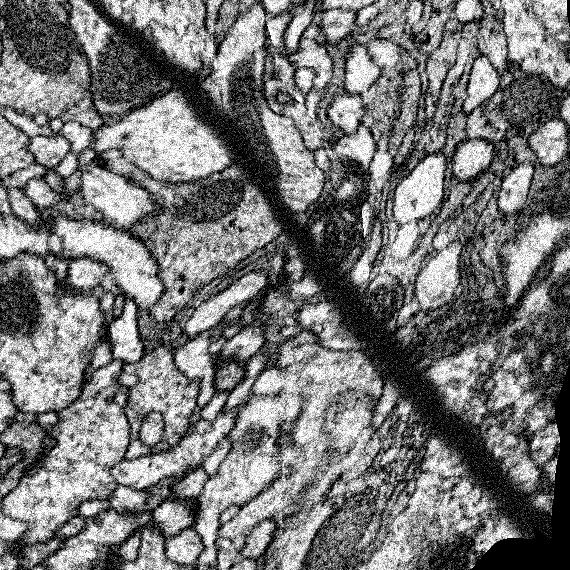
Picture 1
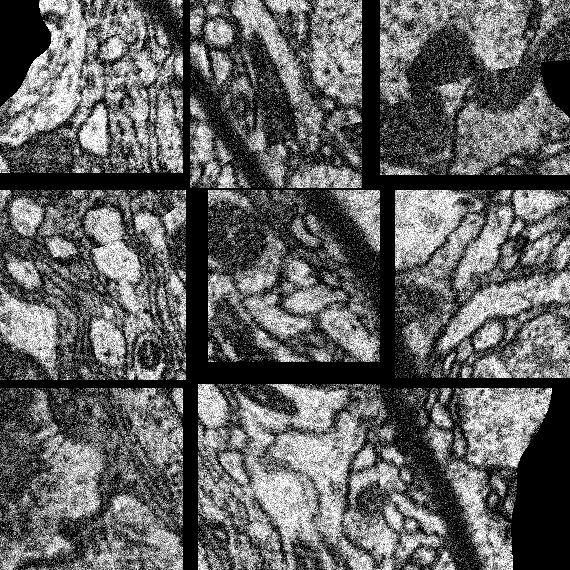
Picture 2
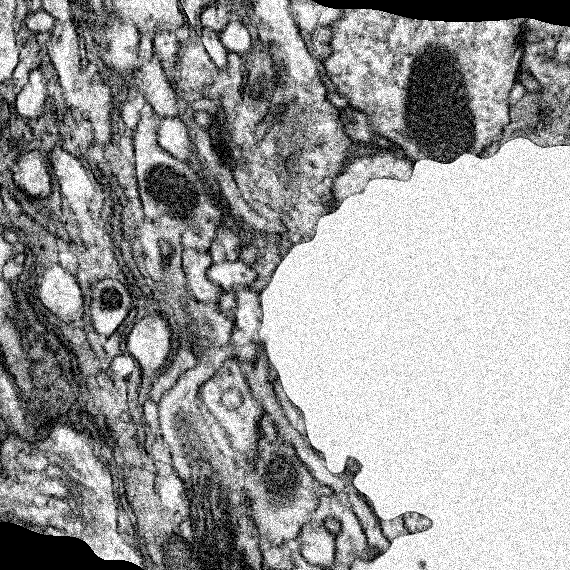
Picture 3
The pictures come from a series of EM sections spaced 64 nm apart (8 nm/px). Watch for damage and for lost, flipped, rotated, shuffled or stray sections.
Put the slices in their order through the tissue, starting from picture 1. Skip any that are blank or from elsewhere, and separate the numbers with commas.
1, 2, 3

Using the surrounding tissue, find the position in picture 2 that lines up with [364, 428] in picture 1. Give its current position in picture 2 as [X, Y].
[268, 504]

